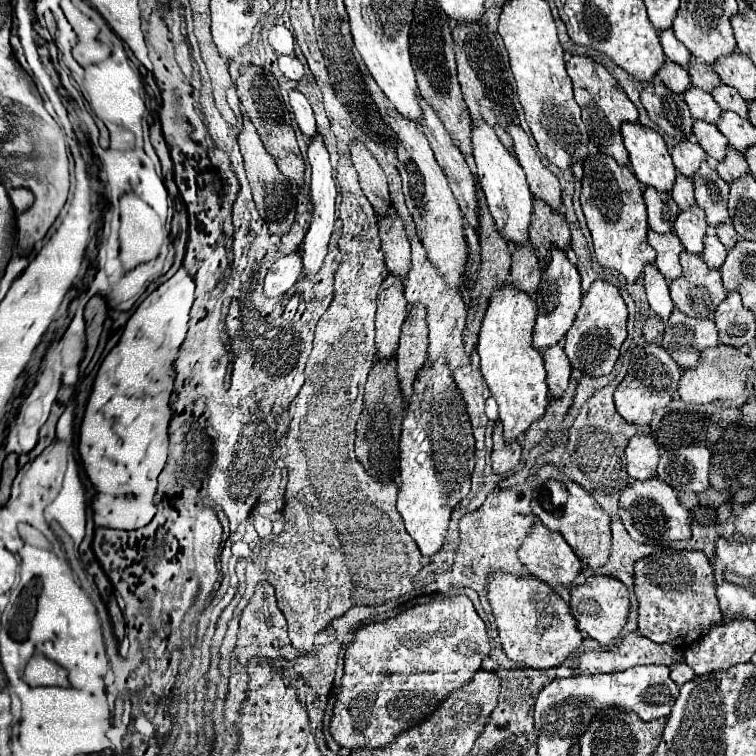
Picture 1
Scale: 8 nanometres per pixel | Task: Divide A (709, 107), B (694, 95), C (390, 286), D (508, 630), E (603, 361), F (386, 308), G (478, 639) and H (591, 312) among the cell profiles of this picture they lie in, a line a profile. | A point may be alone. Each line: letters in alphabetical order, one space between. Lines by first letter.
A B
C F
D
E H
G

